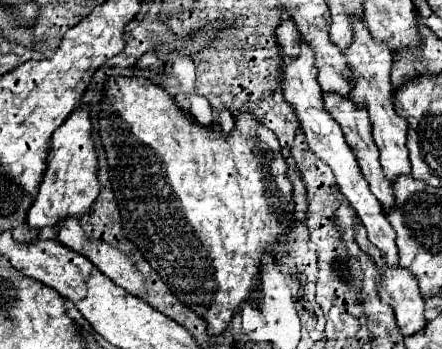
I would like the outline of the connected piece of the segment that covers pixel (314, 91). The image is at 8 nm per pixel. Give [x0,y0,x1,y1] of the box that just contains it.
[279,38,399,266]

